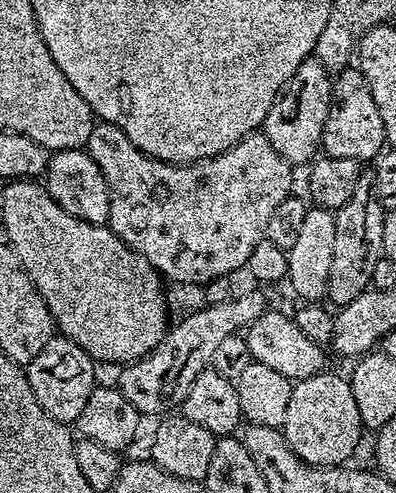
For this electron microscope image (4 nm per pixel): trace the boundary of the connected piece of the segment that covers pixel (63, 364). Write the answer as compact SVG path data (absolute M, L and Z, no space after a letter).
M55 335L44 343L44 351L36 355L25 365L28 387L32 387L32 395L36 395L36 403L44 407L44 411L52 419L63 423L76 423L80 419L80 410L88 403L88 395L96 388L94 381L94 358L88 356L84 350L72 339Z

